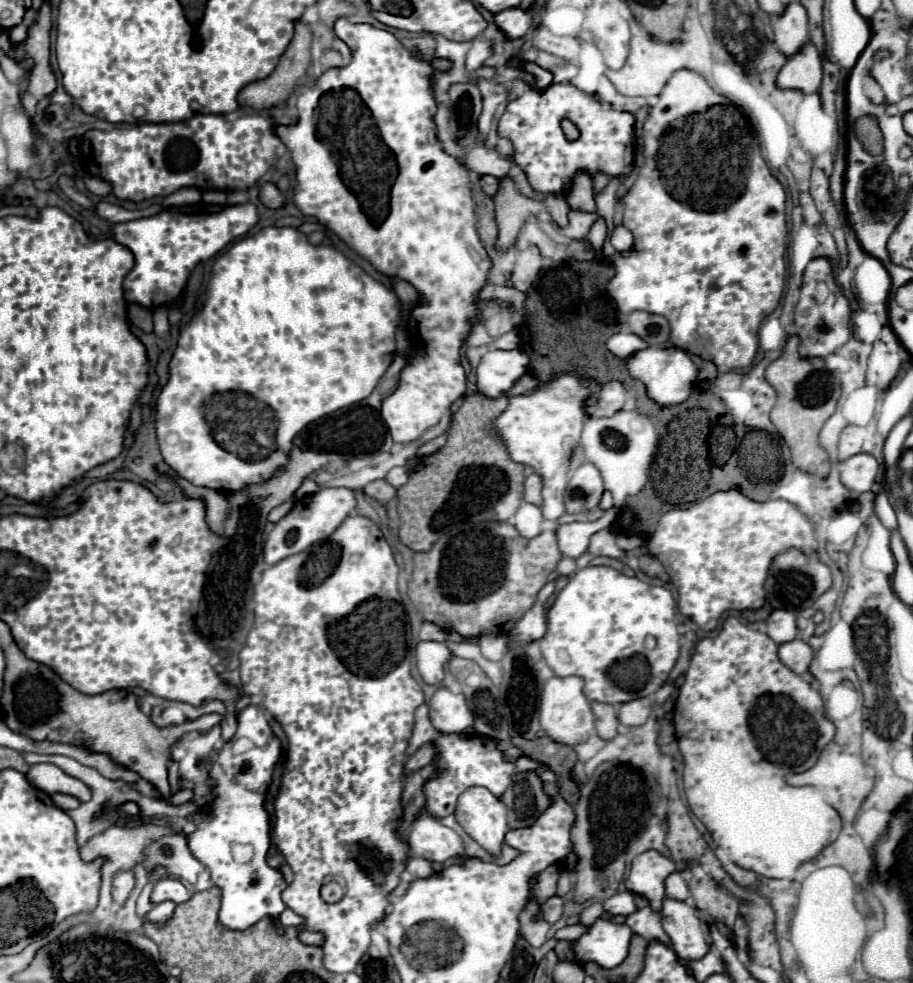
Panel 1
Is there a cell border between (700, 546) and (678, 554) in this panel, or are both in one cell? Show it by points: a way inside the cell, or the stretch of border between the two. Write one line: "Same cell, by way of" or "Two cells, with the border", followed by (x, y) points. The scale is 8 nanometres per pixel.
Same cell, by way of (689, 558)

